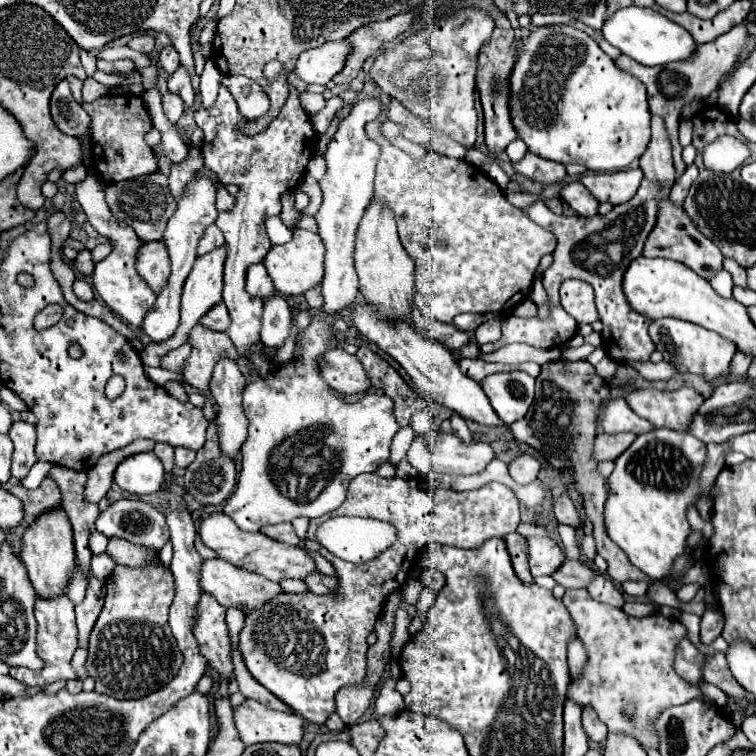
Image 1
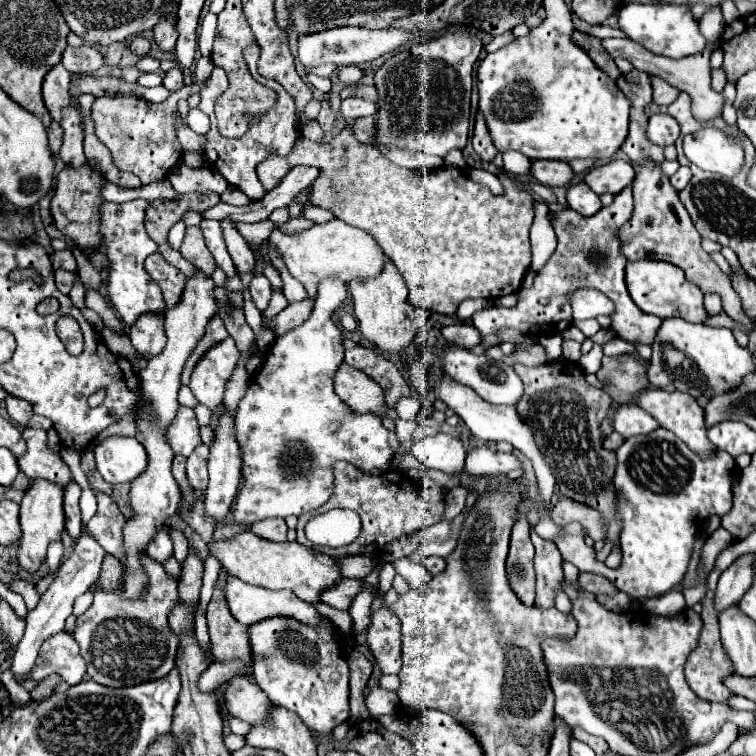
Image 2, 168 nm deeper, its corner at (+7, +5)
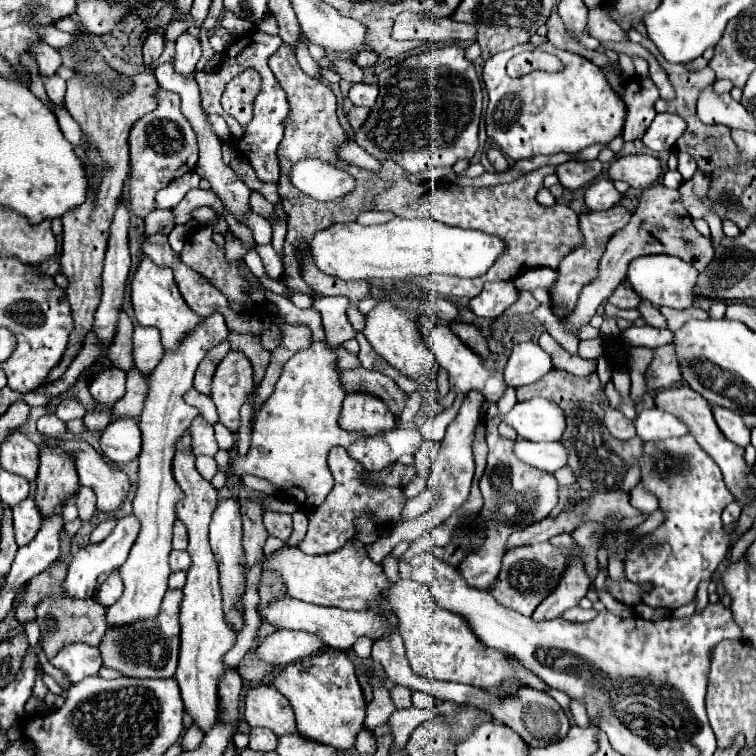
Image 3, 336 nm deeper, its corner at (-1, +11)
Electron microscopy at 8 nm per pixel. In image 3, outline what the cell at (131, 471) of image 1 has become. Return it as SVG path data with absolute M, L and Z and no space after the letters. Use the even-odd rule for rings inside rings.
M130 417L108 423L108 427L102 431L100 447L104 451L104 457L108 457L110 461L118 465L130 463L140 455L140 447L142 447L138 423Z

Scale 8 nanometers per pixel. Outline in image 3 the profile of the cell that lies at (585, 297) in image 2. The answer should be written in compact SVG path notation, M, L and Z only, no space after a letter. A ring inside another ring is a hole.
M620 283L620 289L616 289L616 293L610 295L610 303L620 307L620 309L632 309L632 307L638 307L640 305L640 297L632 291L630 285L626 283Z

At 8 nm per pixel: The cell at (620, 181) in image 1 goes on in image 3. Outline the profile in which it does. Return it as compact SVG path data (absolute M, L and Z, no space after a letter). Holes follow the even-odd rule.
M626 155L618 157L610 169L608 175L612 181L628 181L630 187L646 189L648 185L654 185L662 177L662 165L652 155Z

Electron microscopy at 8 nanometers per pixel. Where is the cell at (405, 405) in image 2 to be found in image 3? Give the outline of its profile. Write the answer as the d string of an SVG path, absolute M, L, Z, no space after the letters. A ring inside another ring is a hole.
M356 367L340 371L340 385L346 393L368 393L382 399L396 421L400 421L400 413L404 409L404 391L390 377L378 371Z

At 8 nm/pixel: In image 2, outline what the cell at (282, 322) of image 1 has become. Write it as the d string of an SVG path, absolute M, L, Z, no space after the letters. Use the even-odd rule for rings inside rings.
M258 273L254 275L254 279L250 283L250 295L252 295L252 303L256 305L256 309L260 313L264 313L272 299L272 287L264 275L258 275Z

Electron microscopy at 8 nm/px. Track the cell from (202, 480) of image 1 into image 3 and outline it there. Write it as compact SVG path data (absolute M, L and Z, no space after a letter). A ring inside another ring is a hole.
M198 455L198 457L196 457L196 467L198 467L200 475L202 475L206 481L212 481L212 477L214 477L216 471L218 471L214 457L204 457L204 455Z

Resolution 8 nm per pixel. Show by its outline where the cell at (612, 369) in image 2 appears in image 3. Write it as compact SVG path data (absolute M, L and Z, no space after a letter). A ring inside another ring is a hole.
M664 345L656 349L654 361L650 363L650 371L654 373L650 391L662 389L662 387L672 387L674 383L682 381L682 371L680 371L680 361L676 357L674 345Z

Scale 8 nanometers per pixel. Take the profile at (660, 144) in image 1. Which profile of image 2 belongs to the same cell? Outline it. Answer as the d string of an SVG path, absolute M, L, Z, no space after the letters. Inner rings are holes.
M634 161L632 163L636 177L632 183L634 191L634 213L630 223L626 223L620 229L620 241L622 241L622 253L626 255L628 261L636 259L658 259L658 261L668 261L684 269L688 279L692 279L704 293L716 291L722 297L722 307L724 313L754 329L754 321L750 321L744 315L744 309L740 307L740 297L730 285L730 279L720 271L720 267L712 261L712 257L702 249L702 237L696 231L696 227L690 221L688 211L682 207L682 201L678 199L678 191L670 185L666 173L662 171L660 163L654 161Z

